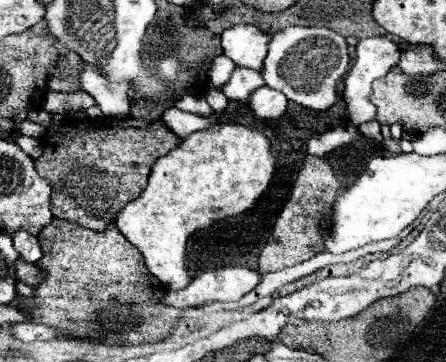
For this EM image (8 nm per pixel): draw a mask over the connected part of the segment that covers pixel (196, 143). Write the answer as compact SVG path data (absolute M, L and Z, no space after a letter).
M214 124L206 130L190 134L180 142L180 146L158 158L150 170L148 184L142 194L118 212L114 224L124 234L124 238L138 248L138 252L144 256L146 268L168 290L182 290L192 280L184 264L188 236L200 228L208 228L214 220L230 218L252 208L254 202L262 196L262 192L268 188L274 170L276 160L270 152L270 142L260 130L242 124Z

